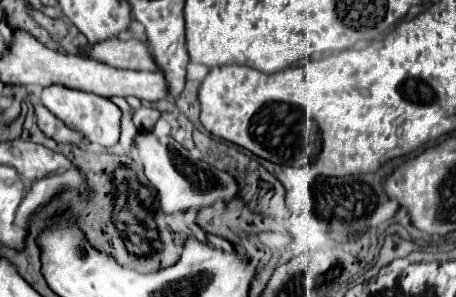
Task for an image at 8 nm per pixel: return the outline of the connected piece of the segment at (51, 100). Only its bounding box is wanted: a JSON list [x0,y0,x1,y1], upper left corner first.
[41,85,121,149]

